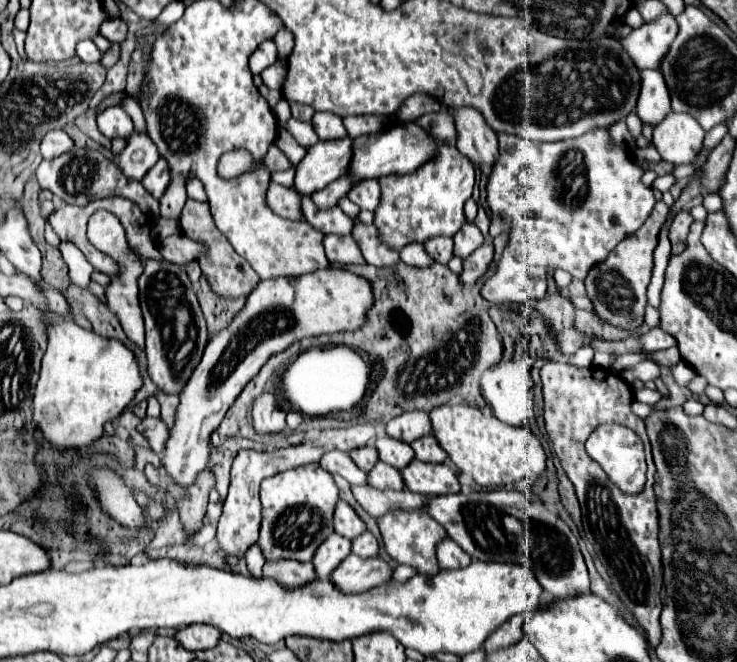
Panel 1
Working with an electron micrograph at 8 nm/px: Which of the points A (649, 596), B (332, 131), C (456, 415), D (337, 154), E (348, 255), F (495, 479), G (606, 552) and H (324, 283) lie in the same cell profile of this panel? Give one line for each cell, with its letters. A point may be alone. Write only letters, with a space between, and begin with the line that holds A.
A G
B
C F
D
E
H

